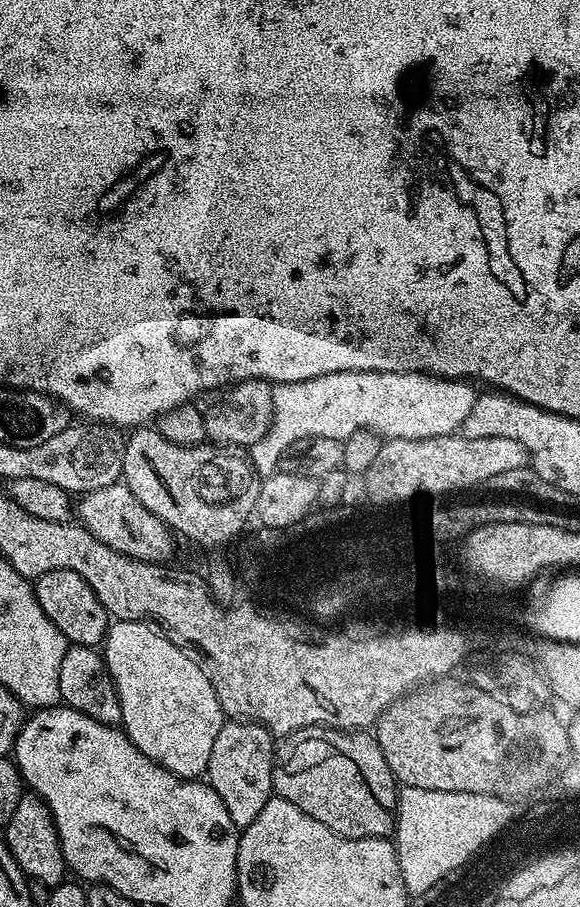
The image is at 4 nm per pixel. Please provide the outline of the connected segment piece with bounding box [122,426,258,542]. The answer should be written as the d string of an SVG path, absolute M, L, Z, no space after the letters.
M141 426L131 433L125 439L124 442L124 461L122 462L122 470L124 475L122 477L123 483L127 484L138 502L142 504L150 512L150 514L156 515L163 523L165 523L173 533L181 532L184 535L184 540L191 542L196 537L196 520L214 520L214 512L222 512L224 508L232 508L232 500L234 496L232 494L238 494L238 490L246 496L246 488L250 490L250 482L248 478L254 478L256 476L250 476L250 474L258 474L257 469L252 467L252 461L247 455L241 454L239 451L233 450L228 446L217 446L211 442L205 442L202 444L195 444L193 448L187 448L186 446L178 446L174 442L170 442L166 438L162 438L162 434L156 431L152 426Z

